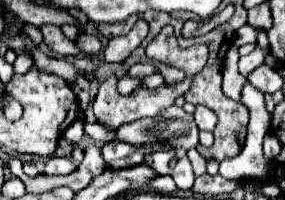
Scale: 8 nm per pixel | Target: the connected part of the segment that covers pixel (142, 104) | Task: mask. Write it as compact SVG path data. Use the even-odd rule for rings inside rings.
M188 75L184 81L180 83L174 83L174 85L162 85L162 87L156 87L156 89L144 89L144 87L138 87L134 89L130 95L120 95L118 89L116 89L116 83L118 83L118 77L108 77L100 89L98 89L98 95L94 99L94 115L96 119L102 123L102 125L108 125L108 127L120 127L128 121L136 121L140 117L156 117L156 113L160 113L160 109L166 109L168 105L174 103L174 99L178 95L184 95L188 89L190 89L190 83L188 81Z

